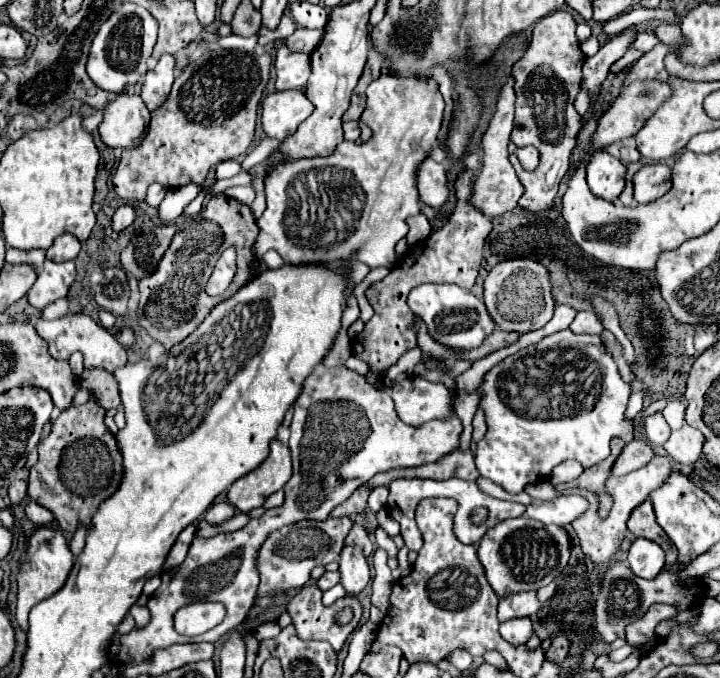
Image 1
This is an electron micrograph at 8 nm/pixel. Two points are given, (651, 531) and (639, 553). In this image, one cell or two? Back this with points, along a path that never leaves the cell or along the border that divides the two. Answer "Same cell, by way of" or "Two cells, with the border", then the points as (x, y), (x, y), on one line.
Two cells, with the border (637, 538), (649, 539), (662, 547), (665, 551), (665, 569)

